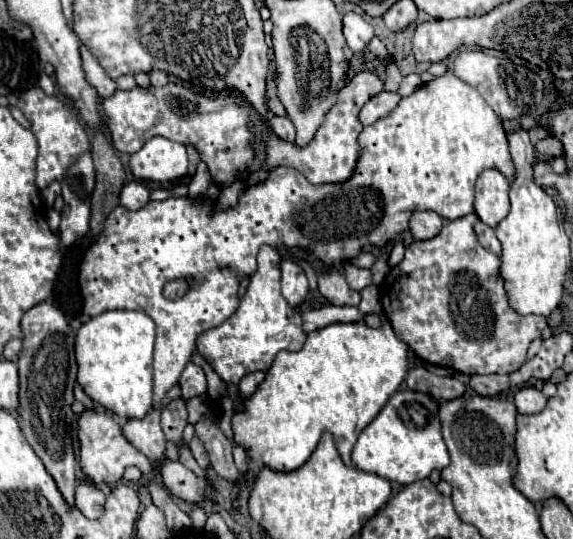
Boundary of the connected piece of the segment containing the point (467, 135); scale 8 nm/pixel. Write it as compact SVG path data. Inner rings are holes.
M447 71L443 77L437 77L435 81L431 83L423 83L421 87L417 87L409 97L401 99L401 103L397 105L397 109L385 117L385 119L379 119L377 123L373 125L367 125L361 135L359 135L359 147L361 147L361 157L359 157L359 163L357 163L357 169L353 173L353 177L347 181L347 183L341 183L341 185L311 185L297 169L291 169L291 167L277 167L269 173L269 179L265 183L259 183L255 187L247 187L243 197L239 199L239 205L235 209L229 209L229 211L219 211L219 209L213 209L211 201L207 199L201 199L201 201L191 201L189 197L171 197L171 199L165 199L165 201L149 201L145 207L137 209L137 211L129 211L127 207L115 207L113 213L107 217L105 221L105 229L103 233L99 235L99 239L89 247L89 251L85 253L83 261L81 261L81 273L79 273L79 287L81 287L81 295L83 295L83 313L95 317L95 315L101 315L103 311L109 311L109 309L137 309L137 311L145 311L157 325L157 341L155 341L155 357L153 357L153 369L155 369L155 385L153 385L153 405L159 407L161 405L161 399L165 397L165 393L177 385L179 377L181 377L181 371L185 369L185 365L189 363L191 359L191 353L195 349L195 339L197 335L201 335L203 331L211 329L211 327L217 327L221 325L225 319L229 319L233 315L233 311L237 309L239 305L239 299L237 299L237 289L239 289L239 283L245 275L251 275L255 271L255 257L257 257L257 251L261 245L271 245L271 247L305 247L305 249L311 249L323 263L327 265L337 265L337 263L343 263L345 259L349 261L353 255L357 255L359 249L363 249L363 245L367 243L377 243L377 245L385 245L387 241L391 241L397 233L408 229L409 219L415 211L435 211L437 215L441 215L443 219L461 219L469 213L473 213L473 203L475 197L475 183L477 177L481 175L481 171L485 169L497 169L501 171L509 181L515 179L517 171L513 167L513 159L507 151L507 139L505 139L505 129L503 129L503 123L501 119L491 111L491 107L483 101L481 93L475 89L475 87L469 87L465 81L457 79L451 71ZM179 277L191 277L193 283L191 283L191 289L187 291L187 295L183 299L177 299L177 301L169 301L163 297L163 285L167 281L173 281L173 279L179 279Z

